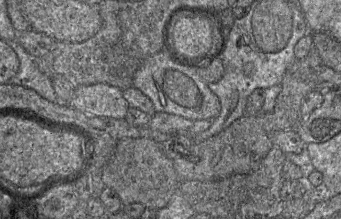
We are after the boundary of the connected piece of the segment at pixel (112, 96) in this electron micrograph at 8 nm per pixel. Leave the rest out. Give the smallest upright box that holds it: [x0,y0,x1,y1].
[69,83,129,119]

